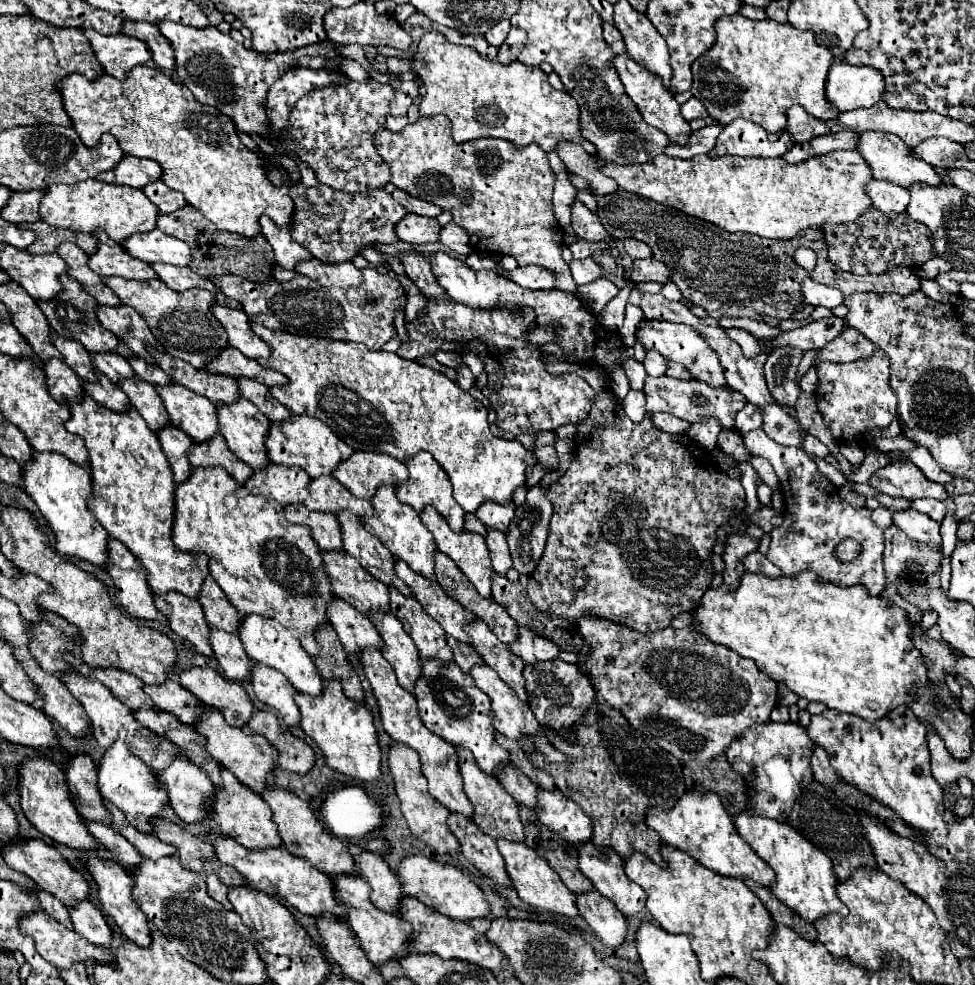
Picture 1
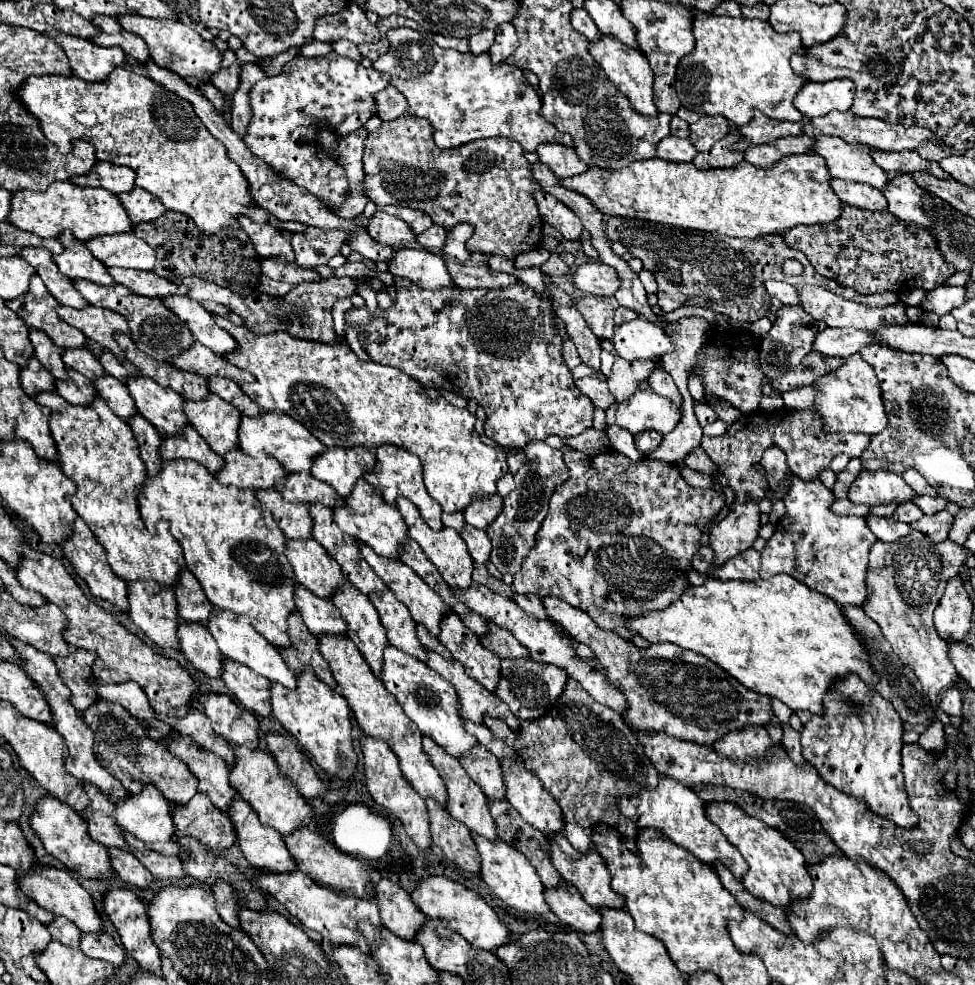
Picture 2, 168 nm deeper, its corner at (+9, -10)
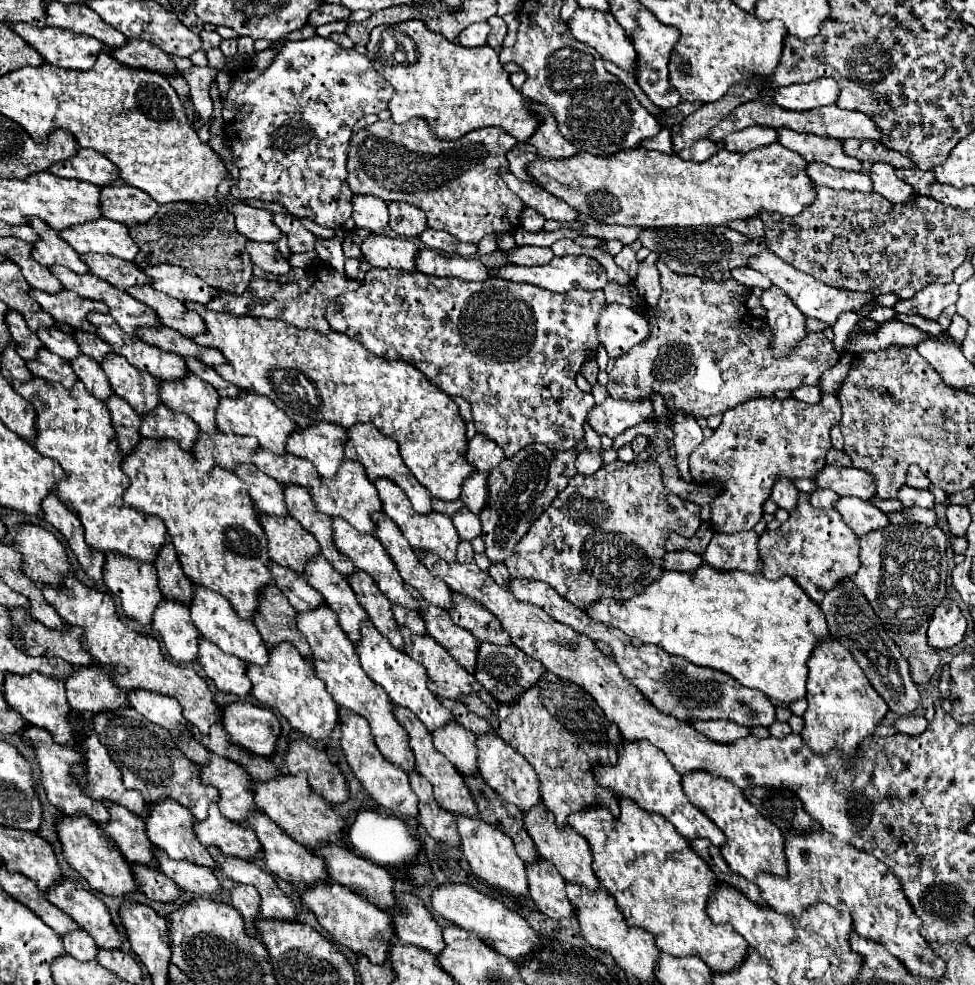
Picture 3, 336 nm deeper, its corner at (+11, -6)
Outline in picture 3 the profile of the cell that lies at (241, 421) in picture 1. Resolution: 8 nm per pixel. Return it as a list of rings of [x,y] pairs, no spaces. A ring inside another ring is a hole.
[[[187,374],[187,378],[179,382],[161,382],[161,400],[165,406],[189,414],[201,426],[203,434],[219,432],[215,422],[219,394],[199,376]]]

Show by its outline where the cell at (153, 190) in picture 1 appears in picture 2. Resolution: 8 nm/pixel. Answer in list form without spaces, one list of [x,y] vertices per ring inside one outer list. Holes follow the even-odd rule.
[[[137,186],[127,194],[119,194],[119,202],[127,210],[133,224],[151,222],[167,212],[165,206],[153,194],[147,194],[147,190],[139,190]]]

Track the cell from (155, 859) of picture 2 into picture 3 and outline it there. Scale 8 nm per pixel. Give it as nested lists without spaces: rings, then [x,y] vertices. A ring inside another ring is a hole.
[[[153,848],[153,854],[159,870],[191,896],[217,896],[221,892],[221,884],[209,868],[185,860],[173,860],[165,854],[165,850]]]

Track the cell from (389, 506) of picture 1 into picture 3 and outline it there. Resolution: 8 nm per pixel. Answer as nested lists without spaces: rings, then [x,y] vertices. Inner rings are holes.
[[[345,460],[335,478],[323,478],[321,484],[317,488],[311,488],[309,492],[315,498],[319,510],[325,512],[327,516],[343,518],[345,522],[349,522],[355,530],[359,530],[363,534],[375,534],[377,532],[377,524],[373,522],[371,514],[381,512],[381,500],[377,498],[377,490],[369,482],[365,468],[359,462]]]

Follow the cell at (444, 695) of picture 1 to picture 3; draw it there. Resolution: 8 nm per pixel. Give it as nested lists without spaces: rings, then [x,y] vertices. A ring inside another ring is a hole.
[[[367,620],[361,626],[361,642],[355,646],[357,654],[361,658],[361,666],[367,672],[367,676],[377,682],[379,686],[383,686],[383,690],[389,694],[389,698],[397,704],[403,706],[407,710],[411,710],[425,726],[429,732],[449,724],[455,720],[455,716],[451,714],[451,710],[447,710],[437,696],[429,690],[429,676],[425,674],[425,668],[419,662],[413,662],[413,658],[409,658],[409,654],[389,646],[389,642],[385,638],[381,638],[381,634],[377,634],[377,628]]]

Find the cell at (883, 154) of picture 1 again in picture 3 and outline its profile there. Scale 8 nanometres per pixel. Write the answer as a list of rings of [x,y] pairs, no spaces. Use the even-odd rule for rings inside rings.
[[[779,128],[779,144],[785,148],[799,152],[807,162],[825,162],[839,170],[861,170],[861,162],[857,158],[849,158],[841,150],[841,140],[837,138],[821,138],[813,134],[795,132],[791,128]]]

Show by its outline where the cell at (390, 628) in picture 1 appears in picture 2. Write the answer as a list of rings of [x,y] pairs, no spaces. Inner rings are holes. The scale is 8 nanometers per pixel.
[[[351,584],[335,590],[331,602],[341,610],[341,616],[347,622],[347,636],[359,648],[373,674],[379,676],[379,670],[383,668],[383,650],[389,642],[375,606],[371,606],[369,598]]]

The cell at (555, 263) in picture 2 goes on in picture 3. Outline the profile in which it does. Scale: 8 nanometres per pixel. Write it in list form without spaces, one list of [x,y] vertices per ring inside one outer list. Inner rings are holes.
[[[515,246],[513,250],[509,250],[509,260],[521,266],[543,266],[545,262],[551,262],[553,256],[555,254],[551,248],[539,246]]]

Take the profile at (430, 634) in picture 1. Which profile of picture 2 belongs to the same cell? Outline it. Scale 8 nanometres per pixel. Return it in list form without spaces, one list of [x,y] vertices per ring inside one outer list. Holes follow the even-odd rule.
[[[391,590],[369,592],[369,600],[379,612],[379,618],[387,630],[389,644],[395,646],[397,650],[425,662],[425,648],[421,646],[421,642],[415,634],[415,620],[411,618],[407,606],[403,606],[395,598],[395,594],[391,594]]]

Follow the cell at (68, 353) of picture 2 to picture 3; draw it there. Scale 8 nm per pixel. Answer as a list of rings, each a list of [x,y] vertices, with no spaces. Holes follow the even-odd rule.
[[[41,328],[37,332],[37,336],[41,338],[43,346],[49,352],[53,352],[53,354],[65,358],[65,360],[73,360],[73,358],[77,358],[81,354],[75,338],[71,334],[65,334],[59,328]]]

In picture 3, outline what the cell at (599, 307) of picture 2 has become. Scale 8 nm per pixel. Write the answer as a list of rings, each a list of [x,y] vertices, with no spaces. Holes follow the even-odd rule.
[[[369,270],[365,280],[363,280],[361,290],[341,294],[341,298],[335,298],[327,306],[325,318],[335,332],[347,334],[349,338],[361,342],[371,354],[377,354],[379,358],[385,358],[385,360],[409,362],[411,366],[421,370],[429,378],[429,382],[433,382],[433,386],[437,386],[445,394],[463,396],[465,400],[469,400],[471,408],[473,408],[473,420],[475,420],[477,432],[485,434],[489,440],[497,442],[503,448],[505,456],[511,458],[523,446],[529,446],[533,442],[541,442],[551,450],[571,450],[579,440],[583,440],[583,422],[585,422],[591,406],[595,404],[595,400],[593,400],[593,394],[583,392],[583,390],[577,388],[575,374],[581,370],[583,362],[591,354],[595,354],[595,350],[599,346],[597,318],[599,318],[599,314],[605,306],[607,306],[607,302],[605,302],[603,290],[595,290],[595,292],[569,290],[565,294],[557,294],[557,292],[541,290],[539,286],[525,286],[525,282],[523,284],[519,284],[519,282],[501,282],[501,278],[491,278],[491,280],[485,280],[485,282],[465,282],[465,280],[459,280],[459,278],[429,278],[421,272]]]

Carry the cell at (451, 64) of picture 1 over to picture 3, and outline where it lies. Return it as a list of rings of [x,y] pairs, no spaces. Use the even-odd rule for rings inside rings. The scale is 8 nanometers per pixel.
[[[421,20],[377,26],[367,44],[367,58],[395,88],[395,94],[389,100],[395,124],[403,124],[411,118],[423,118],[429,122],[439,140],[457,140],[463,134],[485,126],[501,126],[515,136],[517,142],[527,142],[541,124],[529,108],[533,102],[513,88],[509,82],[511,74],[501,66],[493,48],[465,48],[461,44],[451,44],[441,34],[429,32]],[[397,32],[405,34],[413,42],[415,50],[403,50],[397,42]],[[389,38],[395,40],[395,46],[389,44]]]

